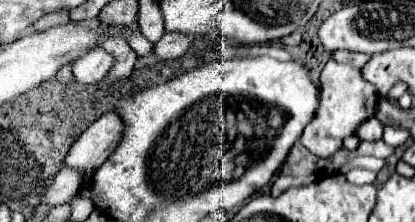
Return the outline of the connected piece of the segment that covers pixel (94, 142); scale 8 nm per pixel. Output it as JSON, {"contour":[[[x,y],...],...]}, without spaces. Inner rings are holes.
{"contour":[[[110,111],[100,115],[72,143],[72,147],[64,157],[64,167],[80,171],[82,175],[86,175],[86,171],[90,169],[96,169],[116,149],[122,137],[122,129],[124,129],[124,123],[116,113]]]}

